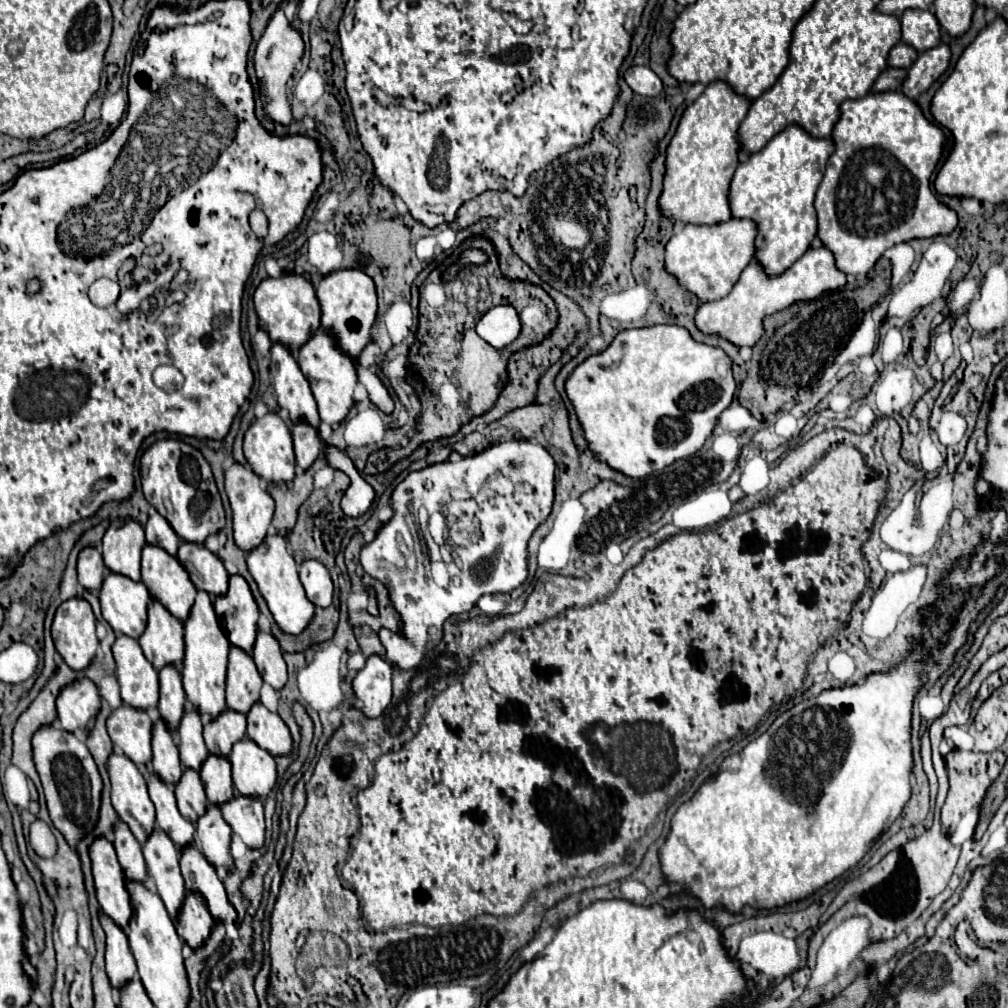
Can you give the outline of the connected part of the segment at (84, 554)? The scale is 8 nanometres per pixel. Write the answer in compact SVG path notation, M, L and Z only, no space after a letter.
M82 548L78 556L78 582L88 590L98 590L104 578L104 560L98 548Z

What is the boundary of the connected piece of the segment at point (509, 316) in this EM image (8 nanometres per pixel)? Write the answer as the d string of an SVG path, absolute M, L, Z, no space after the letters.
M500 304L488 310L476 324L476 332L494 348L504 348L520 334L520 318L512 304Z

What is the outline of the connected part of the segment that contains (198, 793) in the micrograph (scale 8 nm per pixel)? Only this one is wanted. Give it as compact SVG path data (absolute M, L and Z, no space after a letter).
M192 768L184 770L184 776L180 776L180 784L174 788L178 810L184 816L190 816L192 822L206 810L206 796L204 796L204 786L200 780L198 772L192 772Z

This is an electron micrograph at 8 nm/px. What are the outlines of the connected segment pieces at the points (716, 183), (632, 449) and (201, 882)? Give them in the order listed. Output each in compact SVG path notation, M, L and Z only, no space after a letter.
M712 82L702 96L690 104L676 132L666 146L662 194L658 196L658 212L672 224L720 224L730 220L728 186L740 162L740 146L736 130L750 108L750 100L732 92L726 82Z
M682 326L622 330L606 350L588 356L578 364L564 386L584 430L588 450L596 460L606 462L612 470L630 478L648 476L664 470L676 460L696 454L712 434L720 412L730 406L736 392L730 358L720 348L692 340L688 330Z
M188 844L188 848L180 848L180 868L186 880L186 890L204 894L208 902L208 910L214 920L222 920L222 922L236 920L236 912L226 900L226 892L216 874L216 868L212 868L212 864L204 860L204 854L196 848L196 844Z

